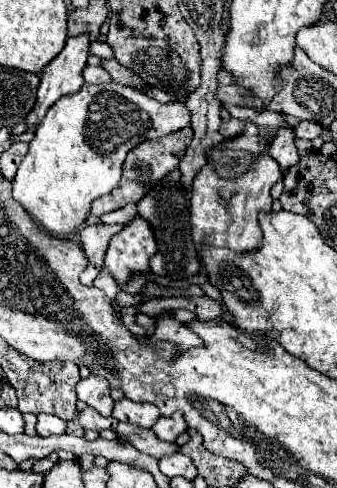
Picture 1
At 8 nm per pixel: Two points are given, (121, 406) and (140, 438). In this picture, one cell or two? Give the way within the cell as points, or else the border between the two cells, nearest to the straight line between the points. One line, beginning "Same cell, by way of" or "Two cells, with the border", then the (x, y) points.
Two cells, with the border (119, 422), (133, 423), (134, 425), (143, 427), (144, 429), (152, 428)

